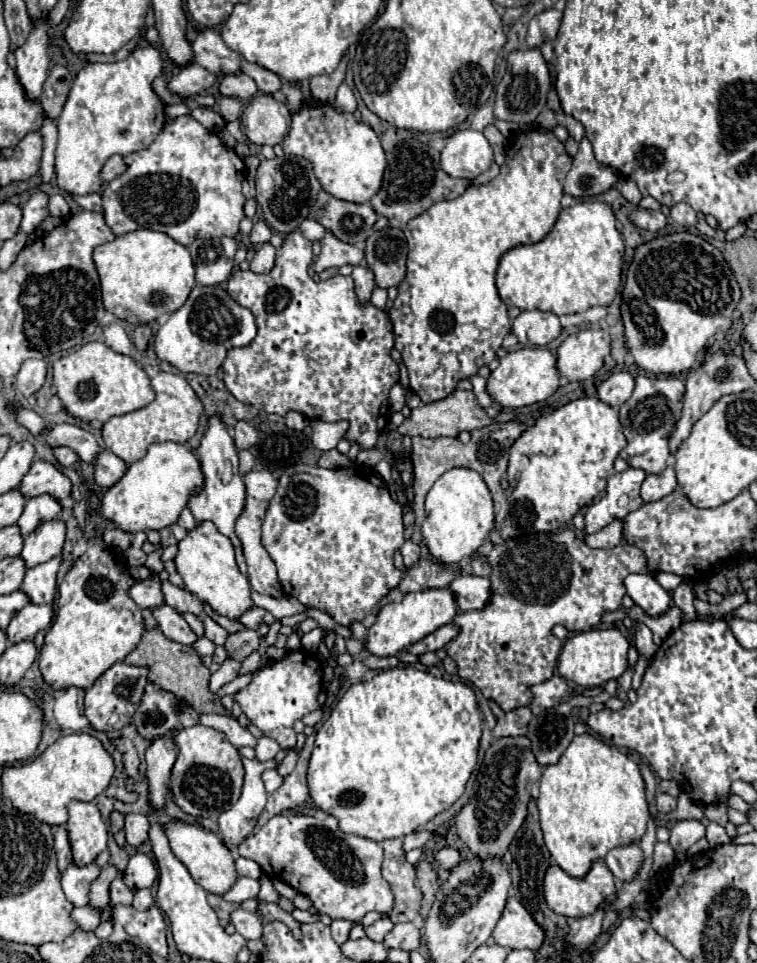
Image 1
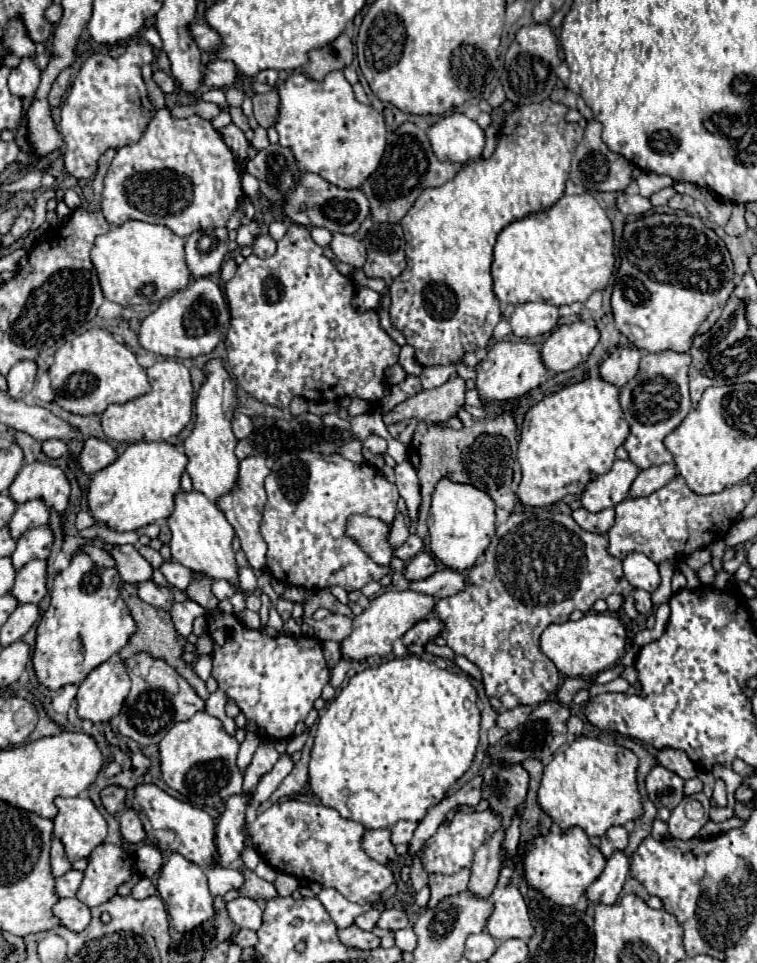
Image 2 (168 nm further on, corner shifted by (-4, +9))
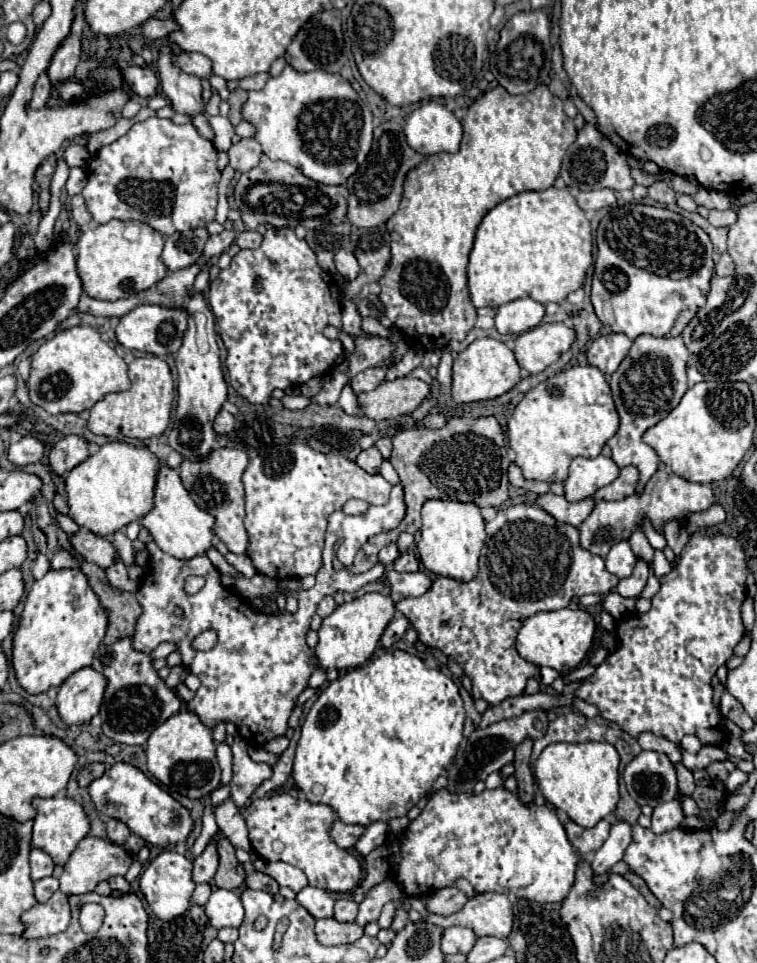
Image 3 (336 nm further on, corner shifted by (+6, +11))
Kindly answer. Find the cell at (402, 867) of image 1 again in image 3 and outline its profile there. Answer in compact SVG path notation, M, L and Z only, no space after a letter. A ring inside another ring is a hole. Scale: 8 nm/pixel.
M335 819L335 821L333 821L333 827L329 829L329 835L331 835L331 839L333 839L339 847L351 849L351 847L353 847L353 841L357 841L357 837L361 835L361 829L363 829L361 825L347 825L347 823Z

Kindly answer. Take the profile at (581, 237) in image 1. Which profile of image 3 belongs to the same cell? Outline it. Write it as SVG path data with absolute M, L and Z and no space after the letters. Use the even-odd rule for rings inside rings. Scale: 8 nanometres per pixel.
M543 189L543 191L523 191L499 205L495 205L479 223L475 233L475 243L469 253L467 265L467 287L471 303L479 307L499 307L503 303L531 297L537 303L561 303L571 291L583 285L585 273L593 263L591 257L593 237L591 225L583 209L577 205L575 197L567 189Z

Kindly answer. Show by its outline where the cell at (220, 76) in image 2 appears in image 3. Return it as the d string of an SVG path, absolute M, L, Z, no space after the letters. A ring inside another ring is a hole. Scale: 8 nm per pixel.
M177 51L171 57L173 65L179 67L185 73L197 75L197 77L211 77L211 61L207 57L201 57L201 53L187 53L187 51Z

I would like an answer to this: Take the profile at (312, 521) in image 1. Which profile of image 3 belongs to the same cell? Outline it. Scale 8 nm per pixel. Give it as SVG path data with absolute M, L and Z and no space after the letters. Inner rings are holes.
M305 443L277 445L253 457L243 473L243 485L245 485L245 529L249 537L247 557L253 561L259 573L275 581L285 577L303 579L307 575L317 573L317 569L321 567L321 551L323 551L327 519L333 511L339 511L353 497L367 501L369 505L385 505L391 493L391 483L387 483L383 475L379 473L371 475L363 471L357 463L349 461L347 457L333 453L319 453Z

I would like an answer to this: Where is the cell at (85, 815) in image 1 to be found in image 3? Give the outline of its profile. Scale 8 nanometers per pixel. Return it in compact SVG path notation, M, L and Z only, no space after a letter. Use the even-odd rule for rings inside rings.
M55 795L49 799L35 799L33 807L35 807L37 815L33 819L31 847L37 847L37 849L49 853L55 865L65 865L69 861L71 853L75 851L77 843L89 833L89 819L87 819L83 807L65 795Z

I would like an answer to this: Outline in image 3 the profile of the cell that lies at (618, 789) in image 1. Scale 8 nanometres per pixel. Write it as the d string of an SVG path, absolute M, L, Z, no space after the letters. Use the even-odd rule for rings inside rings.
M553 743L547 745L537 763L535 777L545 801L569 815L581 827L593 827L615 811L619 801L619 753L609 743Z

